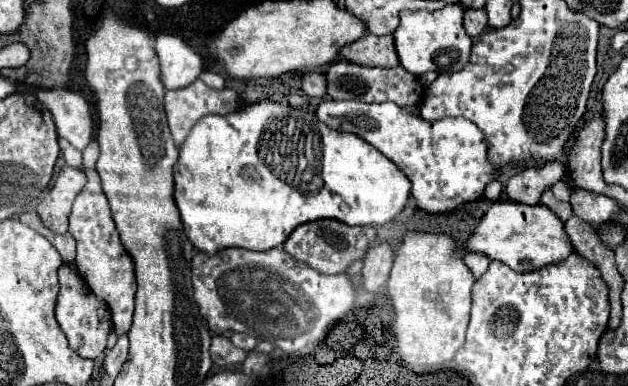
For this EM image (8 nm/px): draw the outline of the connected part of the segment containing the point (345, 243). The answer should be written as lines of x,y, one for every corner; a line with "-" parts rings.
313,221
299,225
291,237
283,243
283,249
295,259
311,265
317,271
327,271
327,275
343,273
357,259
363,259
367,249
377,241
377,231
373,227
349,227
339,221

